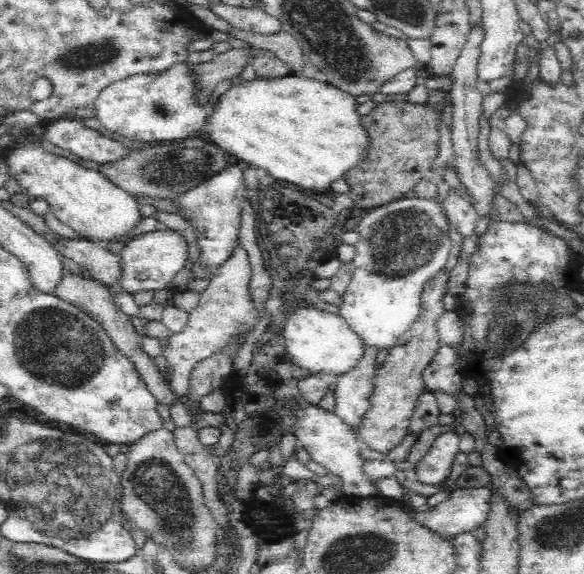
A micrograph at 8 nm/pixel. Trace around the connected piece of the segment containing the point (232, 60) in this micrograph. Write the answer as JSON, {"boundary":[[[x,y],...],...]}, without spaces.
{"boundary":[[[231,48],[216,54],[208,63],[188,62],[187,72],[191,75],[195,102],[203,107],[208,106],[210,94],[221,80],[241,75],[249,56],[247,49]]]}

